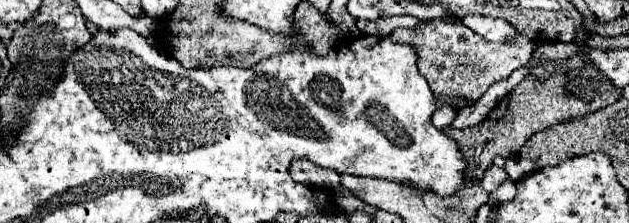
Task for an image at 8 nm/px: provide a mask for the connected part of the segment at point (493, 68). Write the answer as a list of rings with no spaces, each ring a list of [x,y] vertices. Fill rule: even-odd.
[[[429,20],[421,22],[413,30],[397,28],[391,32],[391,36],[397,42],[407,42],[417,48],[419,72],[427,80],[439,104],[449,104],[457,98],[465,98],[465,106],[471,106],[491,84],[507,80],[519,66],[523,66],[531,58],[531,52],[535,50],[535,44],[521,34],[507,42],[487,42],[485,38],[463,26],[459,20]]]

